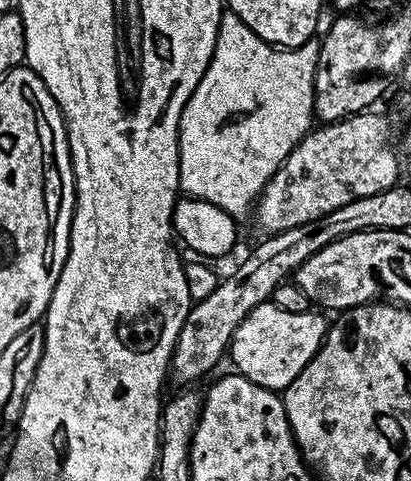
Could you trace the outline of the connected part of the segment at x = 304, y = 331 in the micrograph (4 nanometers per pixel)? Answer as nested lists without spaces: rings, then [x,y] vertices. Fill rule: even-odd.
[[[271,300],[262,302],[244,320],[240,320],[240,328],[230,341],[229,361],[234,361],[233,369],[248,380],[260,384],[275,392],[285,391],[296,376],[316,356],[326,338],[328,322],[321,318],[321,313],[305,310],[304,312],[284,312],[284,308],[276,308]]]

